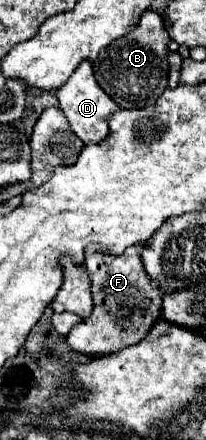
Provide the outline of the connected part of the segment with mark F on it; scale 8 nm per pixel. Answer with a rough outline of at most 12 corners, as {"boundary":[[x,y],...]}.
{"boundary":[[87,250],[95,308],[65,336],[85,356],[143,340],[161,296],[139,264]]}

